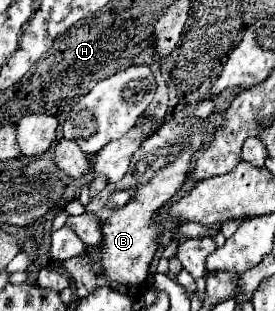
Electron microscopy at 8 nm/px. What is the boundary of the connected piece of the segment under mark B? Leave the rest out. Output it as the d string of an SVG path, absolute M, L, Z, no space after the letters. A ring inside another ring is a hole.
M187 117L183 121L167 121L153 137L143 143L145 147L133 155L129 173L119 183L109 185L95 199L91 199L87 211L95 213L101 219L101 263L103 275L107 279L121 285L139 285L145 281L149 265L157 253L159 239L163 235L163 227L157 221L157 215L187 181L193 153L205 145L205 139L209 135L211 131L207 129L207 123L203 123L203 119ZM117 191L133 191L133 199L123 207L117 207L113 203L113 193Z

